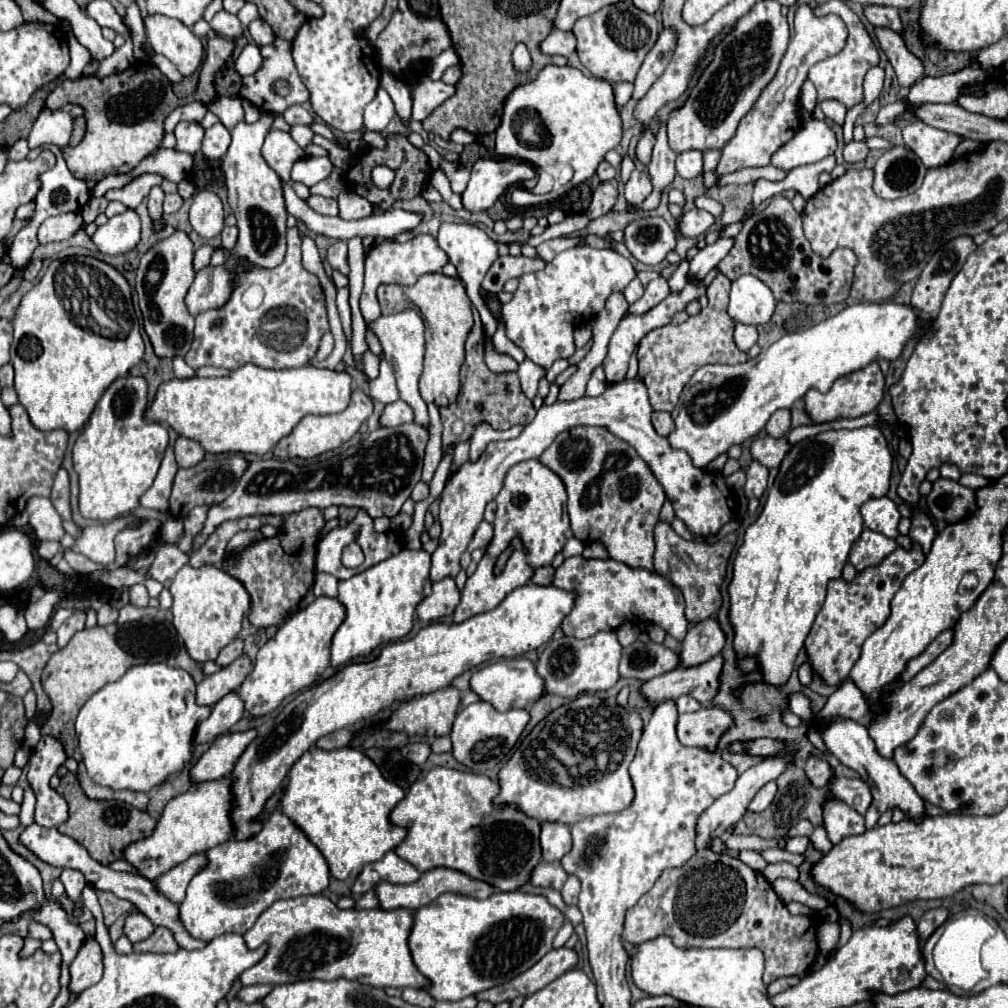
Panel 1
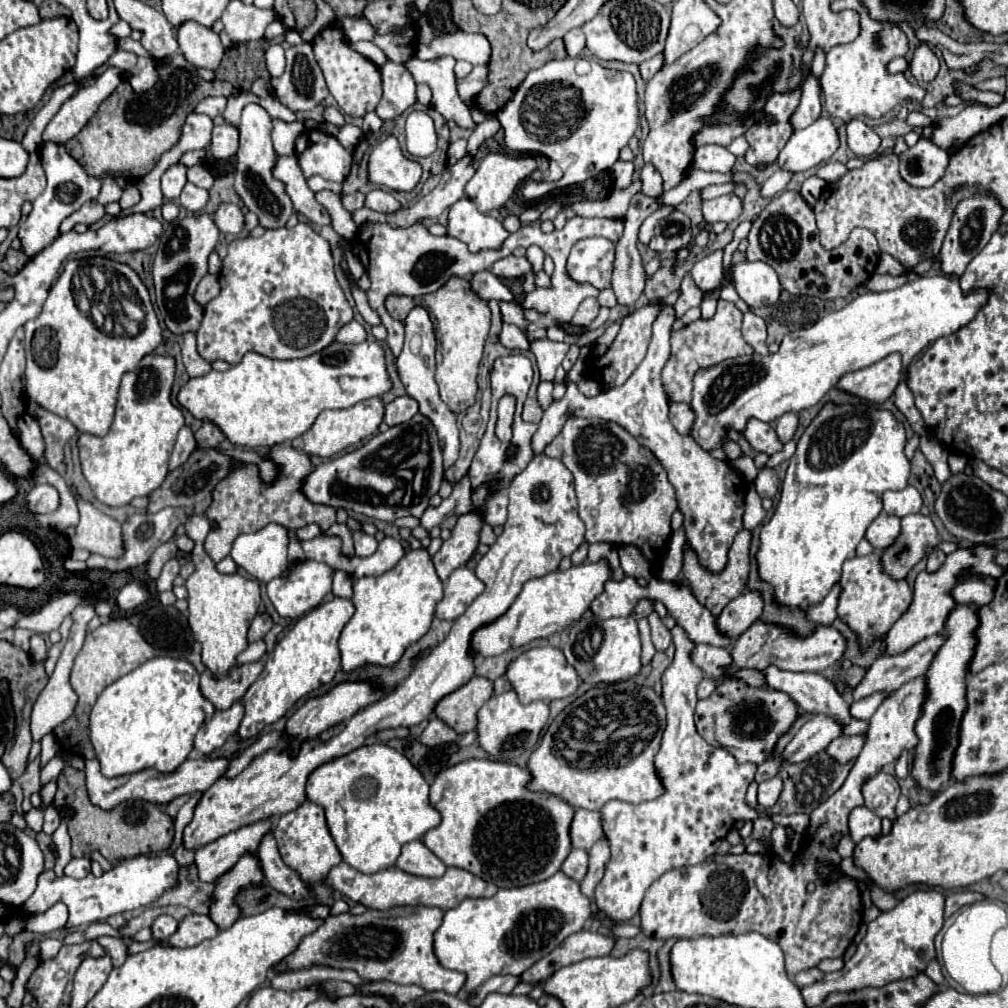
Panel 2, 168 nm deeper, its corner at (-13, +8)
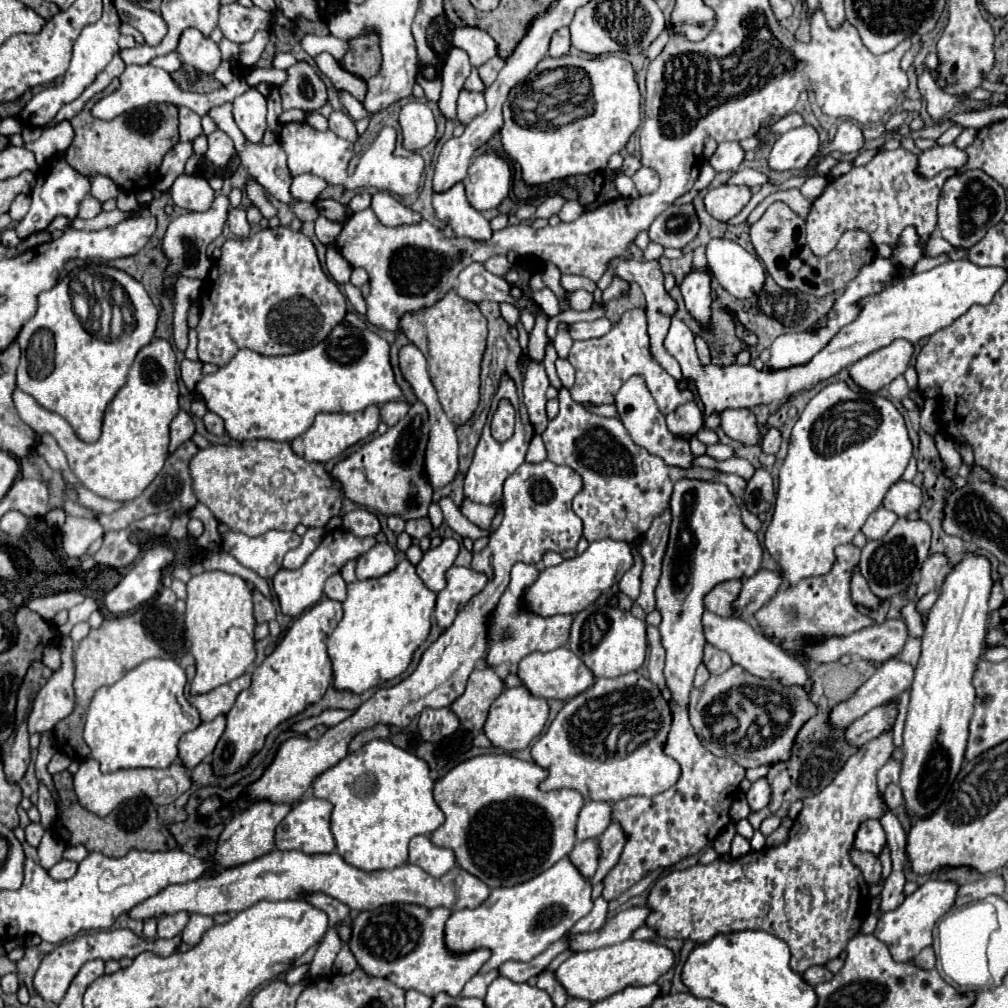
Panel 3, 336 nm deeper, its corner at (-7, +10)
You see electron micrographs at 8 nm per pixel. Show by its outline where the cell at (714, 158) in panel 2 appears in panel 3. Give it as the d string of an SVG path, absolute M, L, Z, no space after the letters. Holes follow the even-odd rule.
M722 142L718 144L718 150L712 158L708 158L708 164L716 172L736 172L738 166L744 160L744 150L740 142Z

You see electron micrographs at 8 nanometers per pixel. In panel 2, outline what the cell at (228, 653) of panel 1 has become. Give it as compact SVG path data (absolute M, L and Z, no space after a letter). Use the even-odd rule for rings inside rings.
M256 616L248 628L248 642L256 642L262 640L266 636L266 632L272 628L272 618L270 616Z

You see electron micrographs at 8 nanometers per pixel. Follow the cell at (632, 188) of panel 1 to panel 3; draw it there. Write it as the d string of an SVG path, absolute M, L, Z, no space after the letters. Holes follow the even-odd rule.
M642 166L642 168L632 176L632 180L634 180L634 184L636 184L636 188L638 188L638 192L640 192L642 196L656 192L656 188L658 188L658 184L660 184L658 174L656 174L652 168L646 168L646 166Z

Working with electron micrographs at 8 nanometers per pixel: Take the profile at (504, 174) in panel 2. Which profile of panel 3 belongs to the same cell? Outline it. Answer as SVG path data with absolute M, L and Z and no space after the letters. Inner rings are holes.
M482 154L470 164L468 176L464 178L466 198L478 212L492 210L508 197L511 183L508 162L498 154Z

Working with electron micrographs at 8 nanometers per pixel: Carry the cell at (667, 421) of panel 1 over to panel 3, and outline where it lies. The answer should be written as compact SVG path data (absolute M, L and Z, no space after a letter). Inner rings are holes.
M688 402L670 412L666 422L672 434L696 434L704 426L704 414L696 402Z

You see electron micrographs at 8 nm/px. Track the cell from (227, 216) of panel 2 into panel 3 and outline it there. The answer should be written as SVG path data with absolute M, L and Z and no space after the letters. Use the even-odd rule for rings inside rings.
M232 208L230 214L228 214L228 226L230 226L230 230L232 230L234 236L246 238L250 234L250 224L246 220L246 210Z

